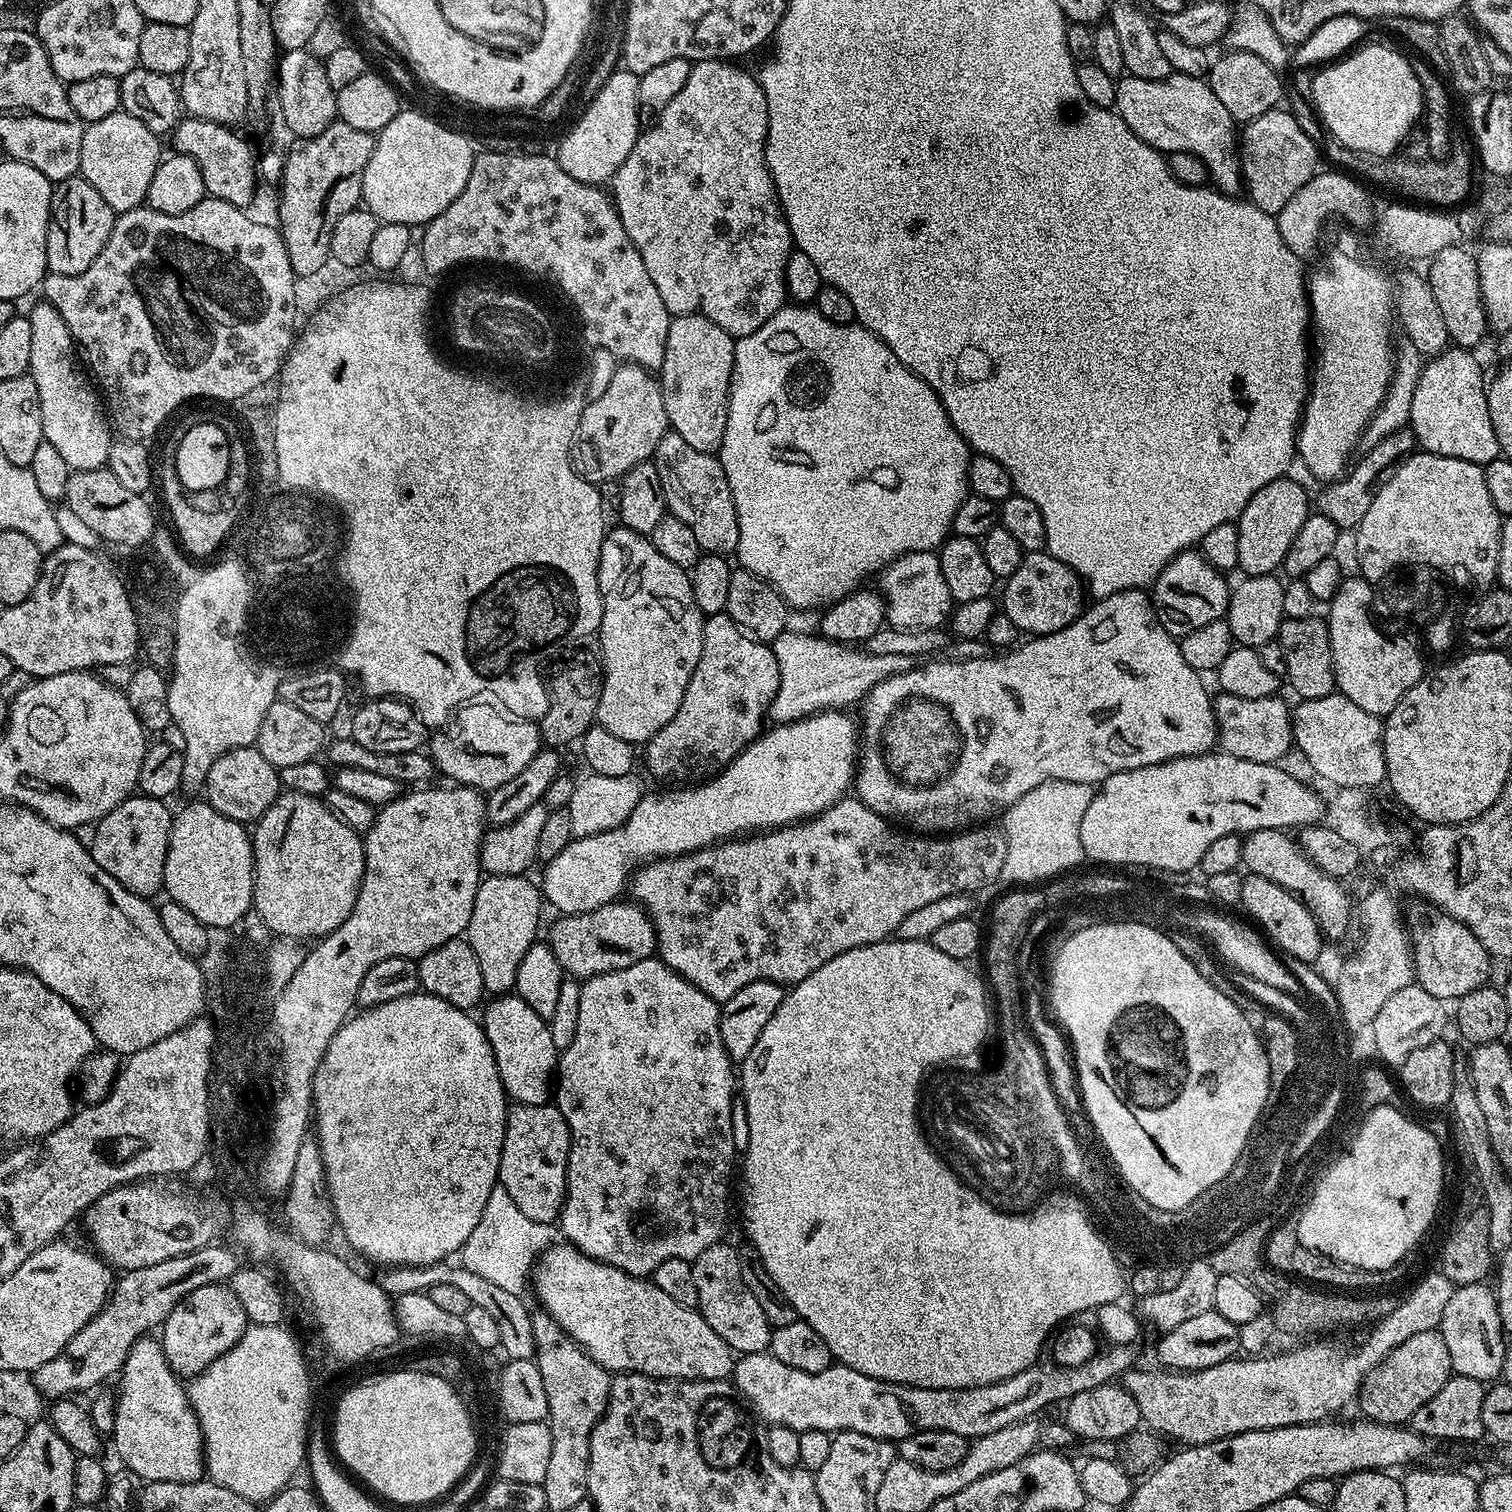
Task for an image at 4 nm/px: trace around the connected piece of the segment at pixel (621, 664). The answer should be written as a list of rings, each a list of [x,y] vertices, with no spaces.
[[[616,526],[616,529],[609,531],[606,536],[607,543],[612,544],[616,548],[633,548],[636,553],[628,560],[628,568],[624,568],[620,572],[620,593],[617,596],[604,596],[604,609],[602,610],[602,618],[598,629],[598,639],[600,641],[600,659],[604,665],[604,685],[602,686],[602,698],[598,702],[598,710],[596,711],[596,719],[606,730],[610,730],[610,734],[615,734],[617,738],[626,738],[626,742],[637,746],[647,745],[650,738],[654,738],[654,734],[658,734],[658,730],[662,730],[662,726],[666,726],[666,722],[670,722],[670,718],[674,718],[674,714],[678,714],[678,706],[682,706],[682,694],[686,694],[686,686],[690,686],[690,678],[694,674],[694,666],[698,666],[698,658],[702,658],[702,642],[704,641],[704,621],[706,619],[703,612],[698,610],[698,606],[694,602],[694,594],[692,593],[692,581],[689,573],[683,568],[674,566],[674,562],[670,562],[670,558],[658,554],[658,550],[654,550],[654,546],[649,537],[640,536],[637,532],[632,532],[626,527]]]

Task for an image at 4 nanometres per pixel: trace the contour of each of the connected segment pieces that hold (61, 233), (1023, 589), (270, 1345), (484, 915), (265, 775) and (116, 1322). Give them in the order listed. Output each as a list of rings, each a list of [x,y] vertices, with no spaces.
[[[77,174],[59,181],[52,194],[52,218],[48,221],[48,237],[46,238],[46,262],[51,274],[77,276],[102,254],[102,246],[112,233],[117,213],[106,206],[102,194],[90,186],[84,177]]]
[[[1047,550],[1027,553],[1022,558],[1022,566],[1018,566],[1018,570],[1014,570],[1014,574],[1010,574],[1010,578],[1003,581],[1002,588],[1002,611],[1008,615],[1010,622],[1014,622],[1014,626],[1018,626],[1022,634],[1032,638],[1062,631],[1066,626],[1070,626],[1070,622],[1077,620],[1086,607],[1085,581],[1081,580],[1070,566],[1066,566],[1066,562],[1058,562],[1058,558],[1051,556]]]
[[[252,1324],[229,1352],[186,1388],[204,1435],[207,1475],[215,1484],[253,1502],[267,1502],[289,1487],[292,1475],[306,1460],[304,1367],[296,1345],[278,1331],[279,1326]]]
[[[485,875],[478,886],[478,894],[474,898],[474,914],[470,914],[466,939],[478,958],[478,966],[482,970],[482,982],[485,993],[508,994],[516,987],[518,966],[522,966],[522,958],[526,958],[526,950],[537,943],[536,931],[540,928],[540,904],[542,892],[523,876],[489,876]]]
[[[255,746],[235,748],[222,754],[222,758],[218,758],[214,766],[210,766],[207,792],[206,803],[214,810],[218,810],[218,814],[222,814],[228,820],[236,820],[242,825],[252,826],[281,796],[280,773],[273,764],[266,762],[266,758],[262,758],[262,754]]]
[[[213,1242],[206,1245],[204,1248],[199,1248],[196,1252],[187,1252],[185,1256],[179,1256],[178,1258],[166,1258],[166,1262],[158,1262],[158,1266],[142,1266],[138,1270],[130,1270],[129,1272],[124,1272],[123,1275],[115,1281],[114,1287],[108,1297],[108,1301],[104,1304],[104,1309],[100,1311],[97,1316],[90,1322],[86,1322],[86,1326],[82,1326],[82,1330],[78,1330],[78,1334],[74,1334],[74,1338],[70,1338],[70,1342],[66,1346],[66,1350],[62,1350],[62,1354],[58,1354],[58,1358],[54,1358],[50,1362],[46,1362],[46,1366],[38,1366],[34,1373],[34,1379],[36,1379],[36,1388],[41,1392],[42,1395],[48,1396],[47,1398],[68,1398],[73,1394],[80,1394],[76,1392],[88,1392],[91,1388],[96,1388],[99,1386],[103,1380],[108,1380],[117,1375],[123,1369],[128,1353],[132,1351],[132,1347],[139,1342],[140,1339],[147,1337],[148,1332],[151,1328],[159,1329],[166,1322],[166,1318],[170,1314],[170,1310],[174,1310],[174,1306],[178,1306],[178,1302],[182,1302],[182,1298],[186,1298],[186,1294],[190,1294],[194,1290],[198,1290],[198,1286],[210,1286],[211,1284],[223,1284],[225,1282],[231,1281],[232,1275],[236,1273],[238,1267],[238,1261],[236,1261],[236,1256],[238,1257],[238,1252],[235,1247],[220,1244],[221,1242]]]

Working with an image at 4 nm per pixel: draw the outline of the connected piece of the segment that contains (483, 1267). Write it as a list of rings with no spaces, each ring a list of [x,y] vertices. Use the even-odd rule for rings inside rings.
[[[497,1186],[494,1190],[490,1190],[490,1198],[486,1198],[486,1210],[482,1210],[482,1218],[478,1218],[478,1226],[474,1226],[474,1231],[470,1233],[470,1238],[466,1238],[464,1247],[460,1249],[458,1256],[459,1259],[464,1259],[461,1260],[462,1267],[466,1270],[479,1274],[480,1277],[487,1278],[490,1282],[495,1282],[499,1288],[507,1290],[510,1294],[524,1296],[526,1292],[524,1287],[527,1284],[529,1287],[538,1253],[549,1247],[550,1242],[555,1241],[557,1236],[557,1229],[552,1224],[539,1224],[534,1222],[534,1218],[526,1218],[526,1214],[518,1210],[514,1198],[510,1198],[510,1193]]]

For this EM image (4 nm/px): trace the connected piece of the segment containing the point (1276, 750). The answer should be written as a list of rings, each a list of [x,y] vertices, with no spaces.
[[[1220,692],[1212,709],[1216,715],[1218,744],[1234,758],[1246,758],[1246,762],[1274,764],[1293,751],[1292,714],[1289,705],[1280,701],[1279,695],[1266,698],[1238,698],[1234,694]]]

